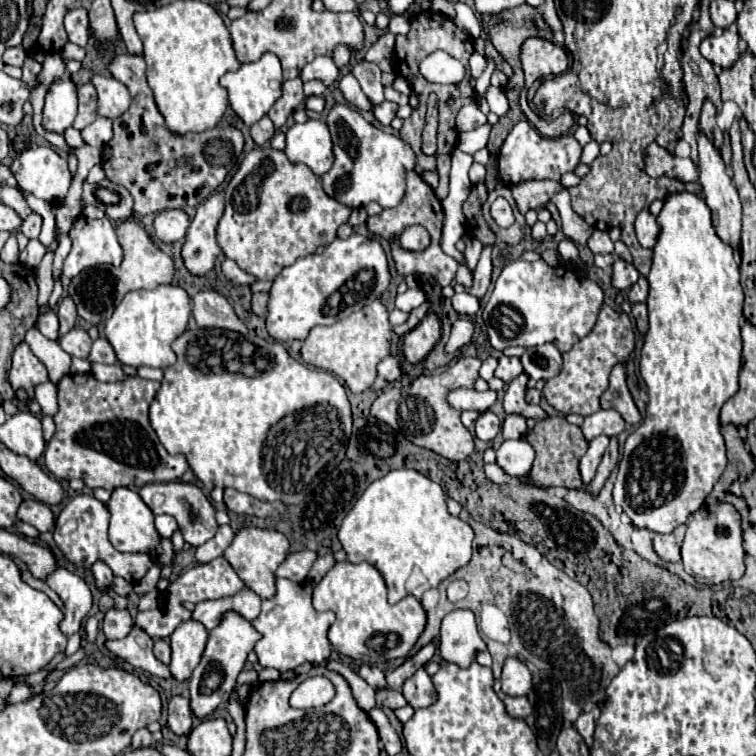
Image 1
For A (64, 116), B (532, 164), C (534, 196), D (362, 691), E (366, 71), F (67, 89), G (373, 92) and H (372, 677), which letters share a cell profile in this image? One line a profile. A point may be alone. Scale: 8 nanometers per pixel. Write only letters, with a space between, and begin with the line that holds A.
A F
B
C
D
E G
H

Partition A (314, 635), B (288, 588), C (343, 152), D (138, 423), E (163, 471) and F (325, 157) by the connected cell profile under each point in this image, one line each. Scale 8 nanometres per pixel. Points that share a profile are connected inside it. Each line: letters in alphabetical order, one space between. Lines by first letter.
A B
C
D E
F

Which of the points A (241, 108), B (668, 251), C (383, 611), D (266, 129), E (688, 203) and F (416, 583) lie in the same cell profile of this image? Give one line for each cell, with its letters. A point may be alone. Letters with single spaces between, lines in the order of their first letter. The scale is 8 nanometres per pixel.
A
B E
C
D
F

